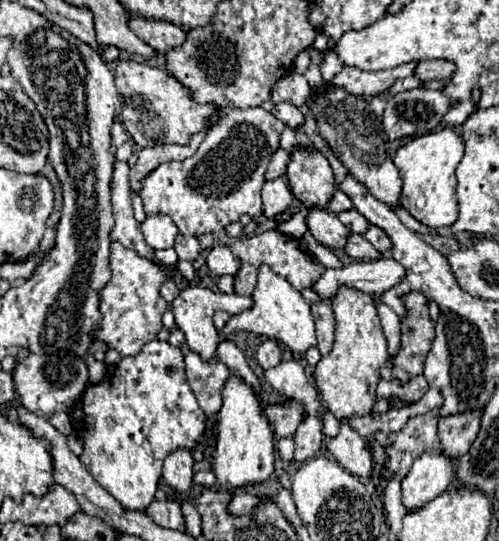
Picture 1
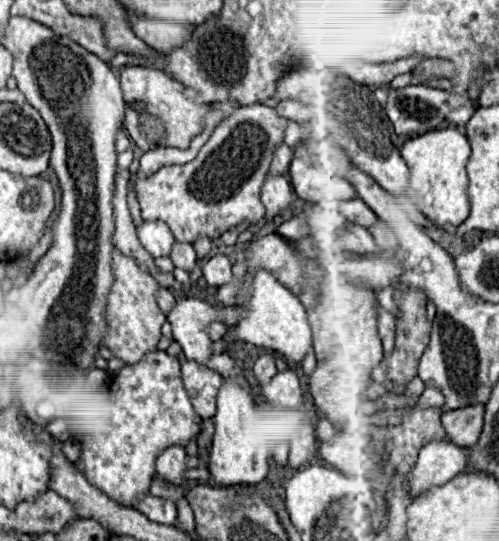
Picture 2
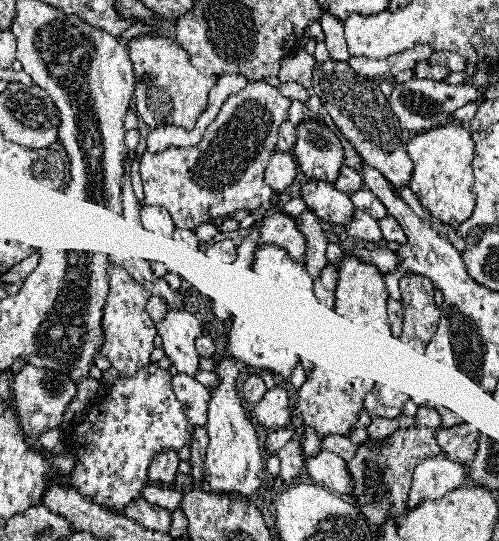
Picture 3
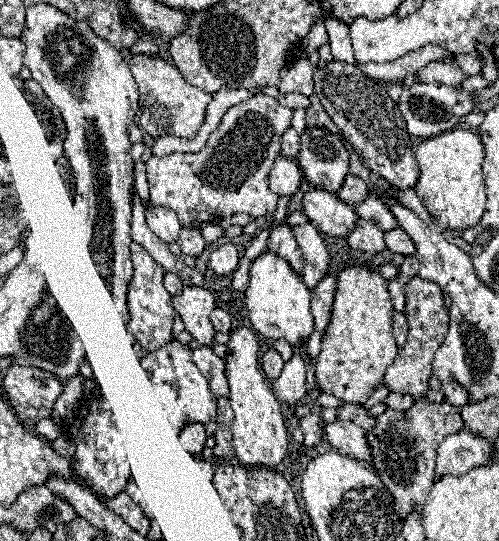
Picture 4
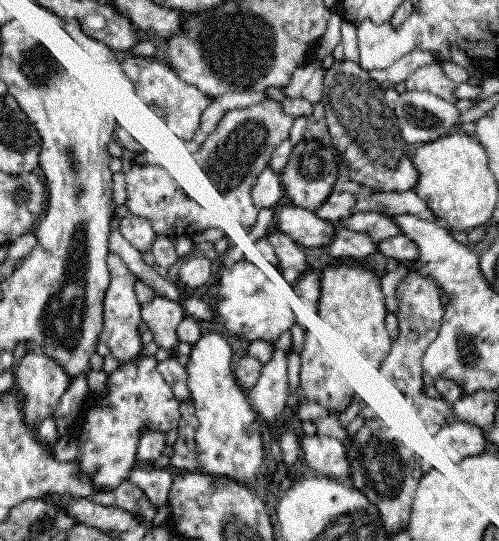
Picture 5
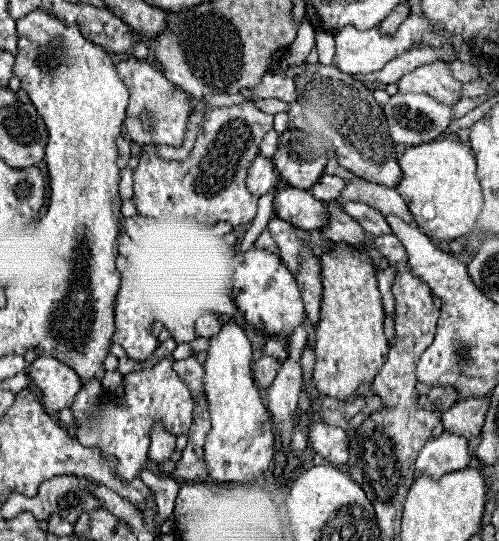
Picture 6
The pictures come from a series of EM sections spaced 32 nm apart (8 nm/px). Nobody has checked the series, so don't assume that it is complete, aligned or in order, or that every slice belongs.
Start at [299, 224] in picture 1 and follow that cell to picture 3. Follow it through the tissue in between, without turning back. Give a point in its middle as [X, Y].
[296, 207]

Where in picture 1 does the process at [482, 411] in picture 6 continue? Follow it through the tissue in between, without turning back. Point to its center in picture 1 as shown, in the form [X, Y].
[456, 434]

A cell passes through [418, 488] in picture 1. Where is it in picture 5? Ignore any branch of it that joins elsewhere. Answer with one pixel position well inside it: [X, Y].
[463, 440]

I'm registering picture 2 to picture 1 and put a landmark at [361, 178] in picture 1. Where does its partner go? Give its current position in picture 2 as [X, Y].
[367, 166]

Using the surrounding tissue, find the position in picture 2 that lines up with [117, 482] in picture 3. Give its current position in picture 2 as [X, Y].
[124, 472]

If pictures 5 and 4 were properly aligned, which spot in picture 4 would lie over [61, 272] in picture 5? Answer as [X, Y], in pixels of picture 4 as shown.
[44, 289]

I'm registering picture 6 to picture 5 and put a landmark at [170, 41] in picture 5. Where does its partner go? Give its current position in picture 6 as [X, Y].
[159, 41]

